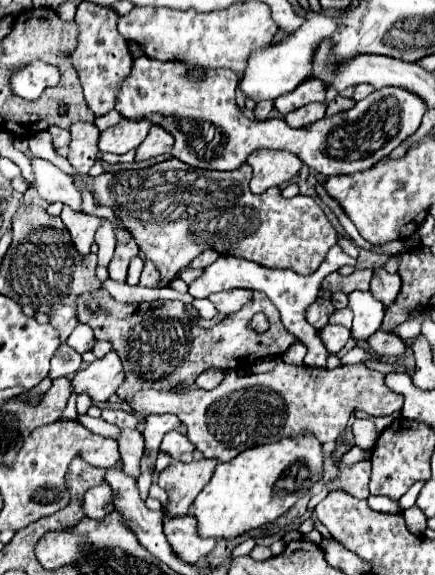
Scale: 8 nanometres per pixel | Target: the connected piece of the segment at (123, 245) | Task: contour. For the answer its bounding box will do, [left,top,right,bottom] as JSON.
[108,240,138,282]

